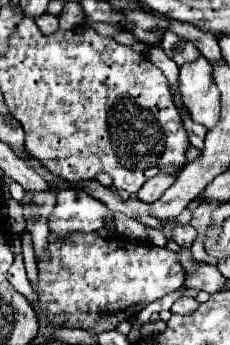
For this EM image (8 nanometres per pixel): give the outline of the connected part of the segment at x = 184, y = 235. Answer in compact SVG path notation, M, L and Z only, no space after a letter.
M174 225L172 227L172 241L176 241L180 247L192 247L196 241L196 229L192 225Z

